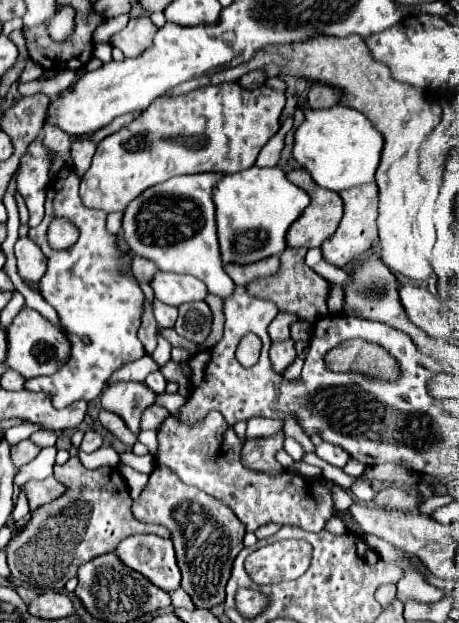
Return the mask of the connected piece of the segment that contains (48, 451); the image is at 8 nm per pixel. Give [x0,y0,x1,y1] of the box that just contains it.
[16,446,56,486]

